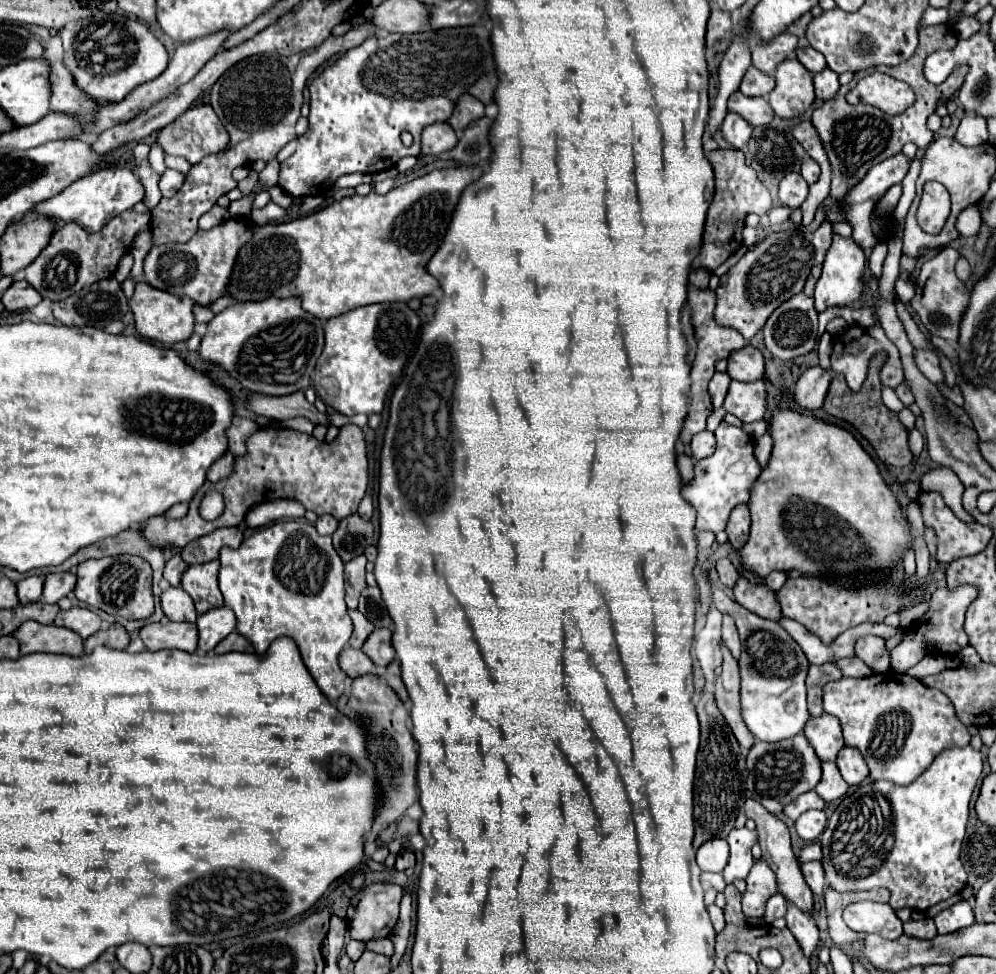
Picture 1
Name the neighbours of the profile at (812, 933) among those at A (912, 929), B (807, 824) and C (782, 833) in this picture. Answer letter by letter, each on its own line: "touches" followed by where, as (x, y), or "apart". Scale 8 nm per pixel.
A: apart
B: apart
C: touches (800, 909)

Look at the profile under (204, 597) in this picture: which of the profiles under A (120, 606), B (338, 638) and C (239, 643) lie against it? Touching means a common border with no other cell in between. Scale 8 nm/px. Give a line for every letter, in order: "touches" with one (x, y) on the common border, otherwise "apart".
A: apart
B: touches (218, 583)
C: apart

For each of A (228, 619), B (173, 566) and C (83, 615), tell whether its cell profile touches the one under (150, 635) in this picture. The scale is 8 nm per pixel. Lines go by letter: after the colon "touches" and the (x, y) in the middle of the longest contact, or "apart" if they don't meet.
A: touches (197, 635)
B: apart
C: apart

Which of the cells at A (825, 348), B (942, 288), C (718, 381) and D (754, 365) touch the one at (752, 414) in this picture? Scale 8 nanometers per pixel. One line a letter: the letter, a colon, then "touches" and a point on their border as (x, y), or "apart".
A: apart
B: apart
C: touches (726, 393)
D: touches (746, 381)

